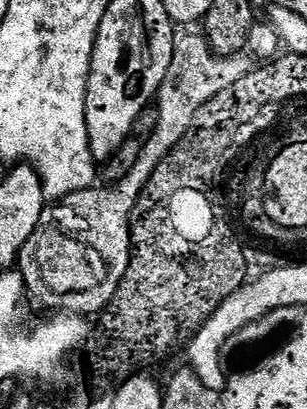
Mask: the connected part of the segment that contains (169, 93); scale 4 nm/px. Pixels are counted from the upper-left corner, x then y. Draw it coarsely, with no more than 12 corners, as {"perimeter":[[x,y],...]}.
{"perimeter":[[174,41],[157,127],[122,182],[46,205],[23,244],[32,305],[97,316],[127,276],[143,188],[203,104],[251,73]]}

